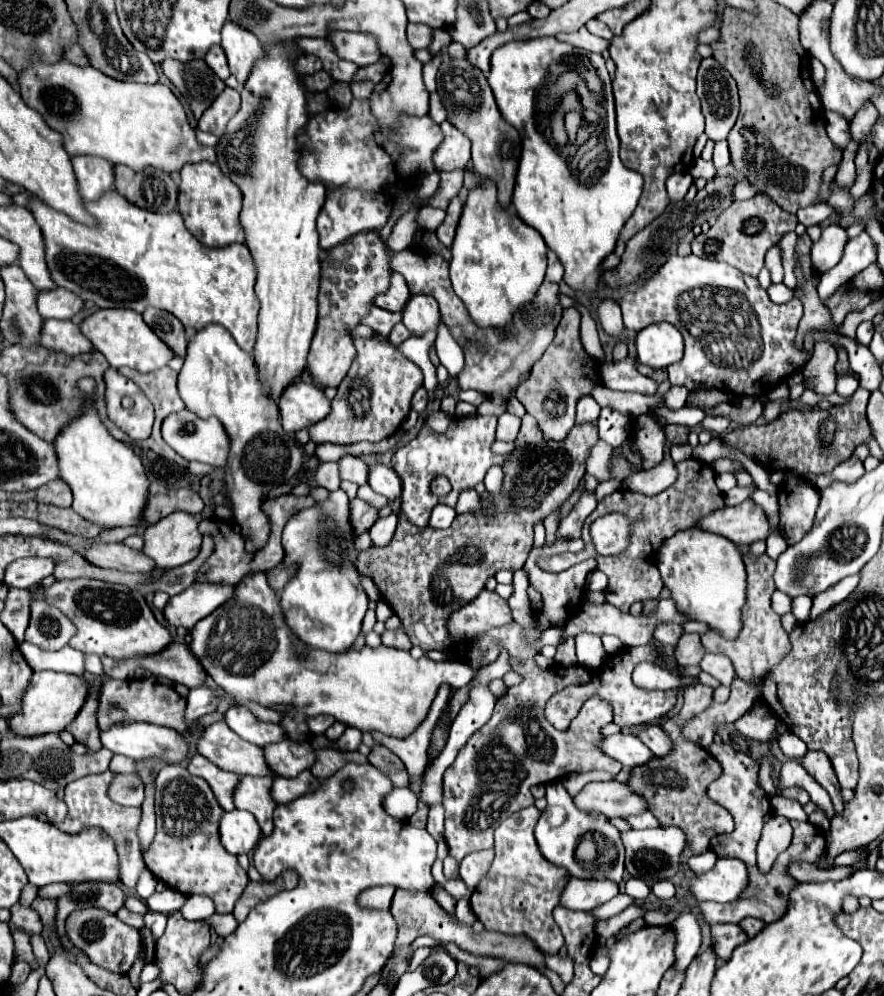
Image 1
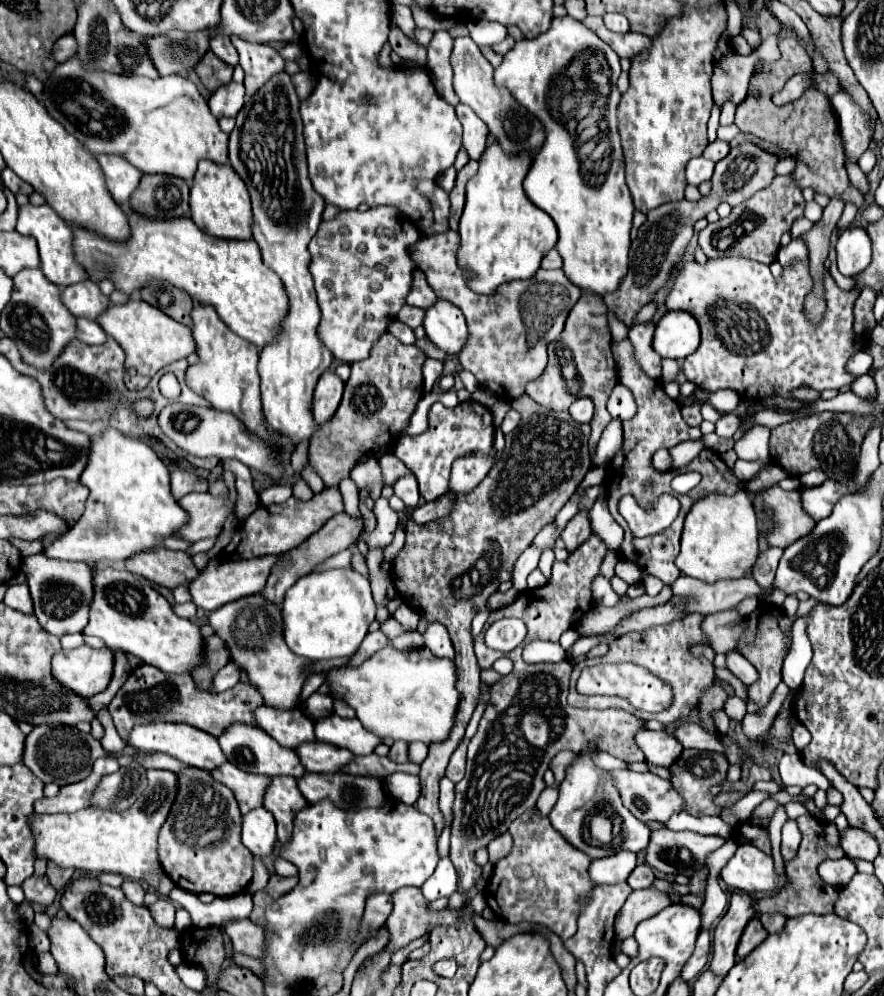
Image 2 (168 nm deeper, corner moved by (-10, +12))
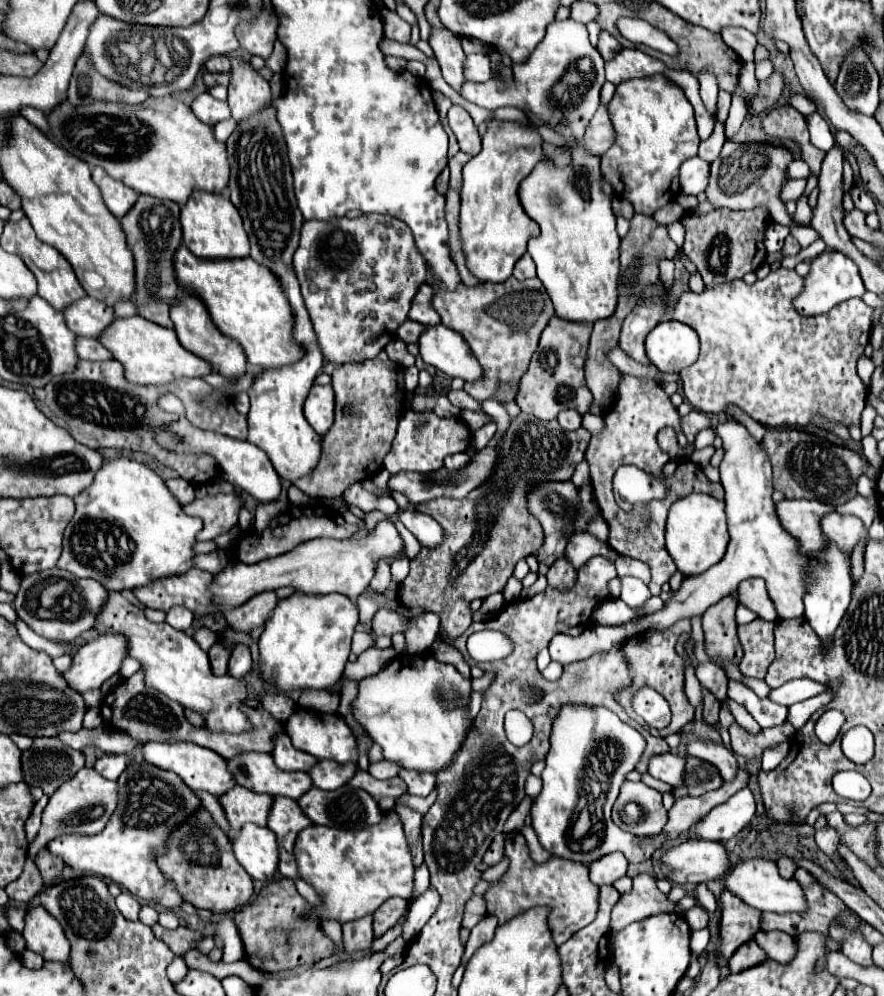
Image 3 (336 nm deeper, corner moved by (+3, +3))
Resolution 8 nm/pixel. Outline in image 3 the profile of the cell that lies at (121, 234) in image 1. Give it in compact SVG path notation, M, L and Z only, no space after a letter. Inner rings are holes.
M181 245L179 255L175 255L175 271L179 285L183 289L191 289L205 301L219 331L241 343L249 365L259 369L273 369L293 365L303 359L305 349L293 339L295 319L289 299L285 297L285 291L273 271L261 267L251 257L237 261L199 259L191 255L185 245Z

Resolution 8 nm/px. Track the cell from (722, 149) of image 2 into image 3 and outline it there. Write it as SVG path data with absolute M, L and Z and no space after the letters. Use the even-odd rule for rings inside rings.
M717 121L717 123L715 123L715 129L713 129L713 133L711 133L711 137L705 139L705 141L701 141L701 145L699 145L699 155L703 155L703 159L711 163L713 159L717 159L717 155L719 155L723 143L725 143L723 123Z

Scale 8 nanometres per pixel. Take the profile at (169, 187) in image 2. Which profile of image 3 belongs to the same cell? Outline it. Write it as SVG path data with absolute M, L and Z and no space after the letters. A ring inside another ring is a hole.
M141 195L131 207L131 211L121 219L123 231L127 235L129 249L135 255L135 269L137 269L137 289L131 301L141 305L139 315L161 325L173 329L169 319L169 305L161 303L159 299L175 299L179 293L179 283L173 269L175 251L181 247L181 223L179 223L179 205L167 199L151 199Z

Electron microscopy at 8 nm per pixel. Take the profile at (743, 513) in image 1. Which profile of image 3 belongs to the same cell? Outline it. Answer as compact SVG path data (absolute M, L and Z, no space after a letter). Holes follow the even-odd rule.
M785 499L777 503L777 513L783 527L791 531L791 535L797 535L803 551L813 553L825 549L829 543L821 529L821 519L833 511L833 505L807 499Z

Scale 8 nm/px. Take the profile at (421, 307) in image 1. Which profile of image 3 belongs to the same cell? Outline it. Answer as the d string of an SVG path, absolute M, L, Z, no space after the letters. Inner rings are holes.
M443 325L427 327L419 339L419 349L427 365L433 365L449 377L459 377L469 383L483 377L479 361L471 355L471 349L463 343L461 335Z

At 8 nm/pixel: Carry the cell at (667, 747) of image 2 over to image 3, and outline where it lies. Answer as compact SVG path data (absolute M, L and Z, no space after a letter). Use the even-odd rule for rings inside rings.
M673 753L657 755L649 763L649 775L661 779L673 787L681 787L685 781L685 759Z

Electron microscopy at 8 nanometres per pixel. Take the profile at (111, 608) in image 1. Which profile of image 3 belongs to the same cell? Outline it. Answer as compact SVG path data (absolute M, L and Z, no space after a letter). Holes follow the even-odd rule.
M111 591L109 599L99 613L97 633L121 633L129 639L129 655L141 661L145 669L145 681L149 687L165 693L169 699L179 701L183 707L197 711L203 717L203 725L213 733L245 733L251 731L251 721L241 711L241 703L247 699L245 685L231 677L215 677L209 669L207 653L183 631L175 631L167 623L151 623L143 611L131 605L121 593Z

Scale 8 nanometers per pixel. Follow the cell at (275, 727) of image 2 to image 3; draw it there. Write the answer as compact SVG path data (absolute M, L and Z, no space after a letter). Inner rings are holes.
M281 733L275 737L275 749L271 755L273 755L277 767L283 771L305 771L307 773L317 763L315 757L295 749L291 745L291 739L287 737L287 733Z

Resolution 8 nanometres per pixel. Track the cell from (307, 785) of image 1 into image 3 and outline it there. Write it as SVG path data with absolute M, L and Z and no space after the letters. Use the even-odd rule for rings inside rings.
M349 785L339 787L335 791L323 791L313 787L311 791L307 791L307 795L303 795L303 799L297 801L299 807L303 809L303 813L315 823L315 825L327 825L333 829L349 829L349 831L359 831L361 827L369 827L381 821L383 811L379 807L379 803L363 789L353 789Z

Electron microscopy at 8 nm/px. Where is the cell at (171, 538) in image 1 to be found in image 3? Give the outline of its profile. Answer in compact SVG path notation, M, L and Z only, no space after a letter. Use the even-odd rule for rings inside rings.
M239 493L205 495L189 505L183 505L187 515L203 519L203 531L197 535L199 541L209 541L231 531L237 525L241 507L243 499Z

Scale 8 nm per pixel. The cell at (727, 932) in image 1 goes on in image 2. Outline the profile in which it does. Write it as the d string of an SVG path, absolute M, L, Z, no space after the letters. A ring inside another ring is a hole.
M752 918L752 920L748 922L748 926L744 928L744 932L742 932L742 938L740 938L740 942L738 942L736 954L738 954L740 958L744 958L744 956L746 956L748 952L752 952L760 942L764 942L766 936L768 936L768 932L762 928L760 920L758 920L758 918Z

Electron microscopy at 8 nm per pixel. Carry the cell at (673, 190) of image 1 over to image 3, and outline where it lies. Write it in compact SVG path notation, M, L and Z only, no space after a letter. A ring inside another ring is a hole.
M691 157L681 165L681 189L687 195L697 195L705 191L709 181L709 163L701 157Z

